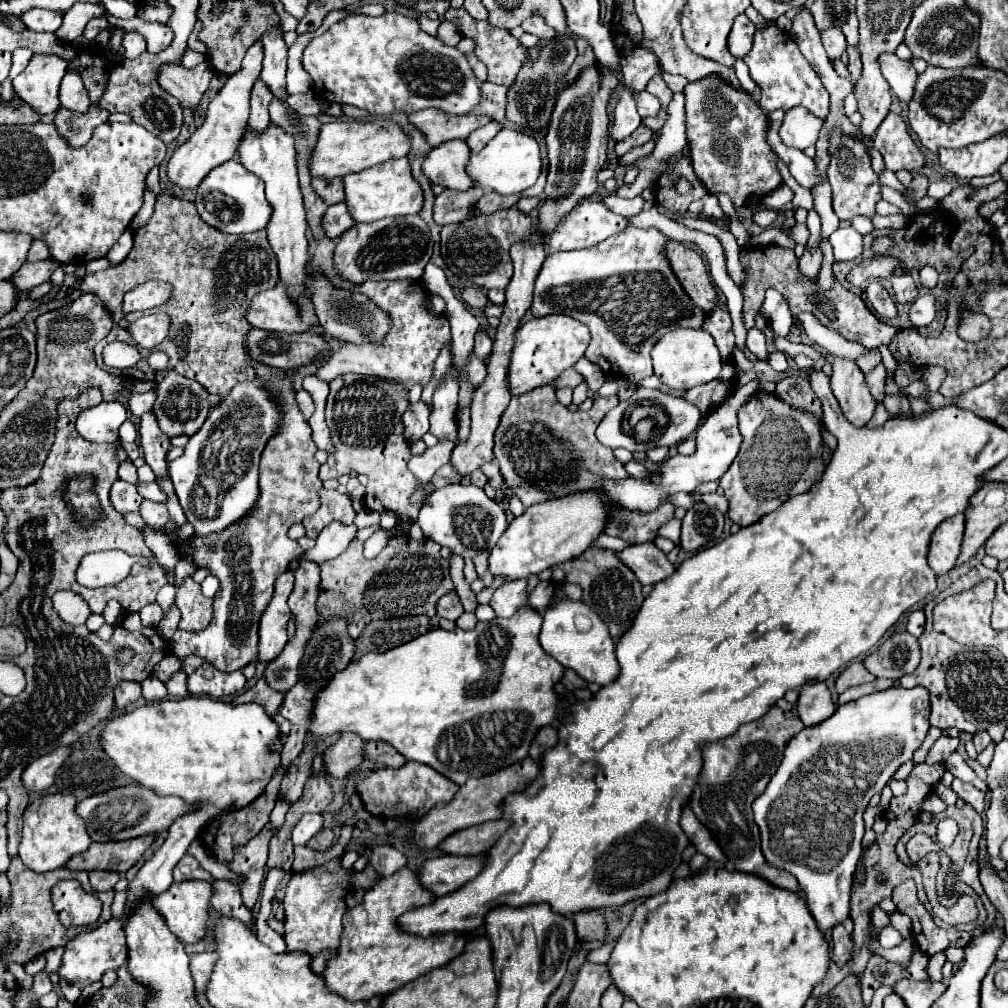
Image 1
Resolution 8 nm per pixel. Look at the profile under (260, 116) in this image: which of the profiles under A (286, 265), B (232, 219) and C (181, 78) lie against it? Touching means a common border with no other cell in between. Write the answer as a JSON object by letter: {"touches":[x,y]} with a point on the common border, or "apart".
{"A":{"touches":[259,133]},"B":"apart","C":"apart"}

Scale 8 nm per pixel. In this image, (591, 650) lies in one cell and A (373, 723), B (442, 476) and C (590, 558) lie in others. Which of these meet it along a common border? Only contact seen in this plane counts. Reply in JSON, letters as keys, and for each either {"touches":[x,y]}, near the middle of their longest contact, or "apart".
{"A":{"touches":[543,648]},"B":"apart","C":{"touches":[600,617]}}

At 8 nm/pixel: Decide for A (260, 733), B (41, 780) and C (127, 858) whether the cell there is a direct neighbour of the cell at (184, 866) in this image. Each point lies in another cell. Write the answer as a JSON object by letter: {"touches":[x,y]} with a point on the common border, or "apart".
{"A":{"touches":[175,865]},"B":"apart","C":"apart"}

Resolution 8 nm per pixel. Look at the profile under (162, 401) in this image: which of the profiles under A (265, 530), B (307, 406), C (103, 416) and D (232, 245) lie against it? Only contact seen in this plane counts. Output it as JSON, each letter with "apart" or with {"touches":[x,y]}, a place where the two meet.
{"A":"apart","B":"apart","C":"apart","D":{"touches":[189,378]}}

